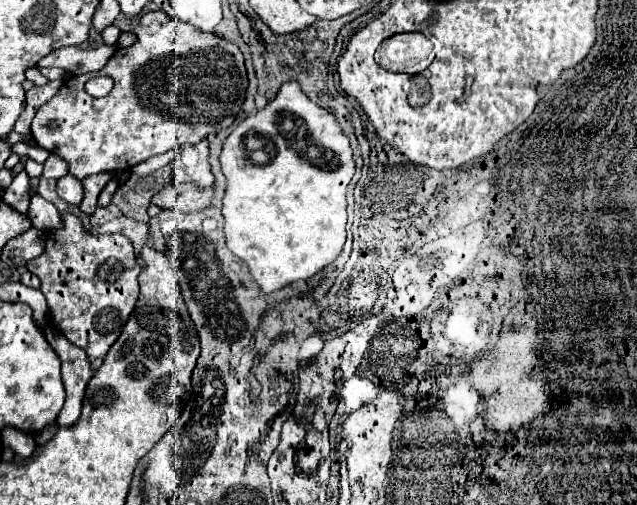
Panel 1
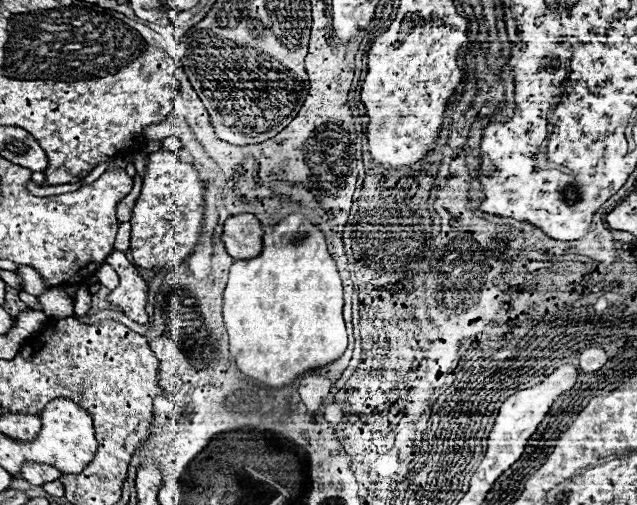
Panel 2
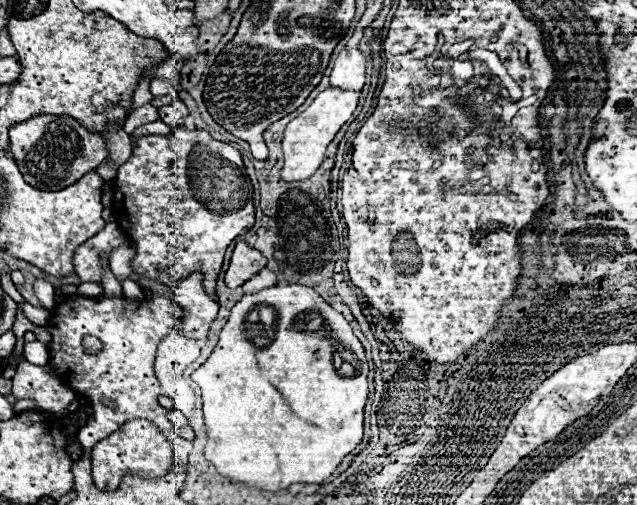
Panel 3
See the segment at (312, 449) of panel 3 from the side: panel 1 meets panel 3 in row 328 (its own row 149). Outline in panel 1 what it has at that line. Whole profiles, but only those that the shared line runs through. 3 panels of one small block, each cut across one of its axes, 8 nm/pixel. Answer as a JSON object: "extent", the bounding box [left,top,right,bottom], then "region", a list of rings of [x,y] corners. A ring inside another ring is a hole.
{"extent":[220,80,356,294],"region":[[[296,80],[284,82],[274,100],[246,116],[234,128],[224,142],[220,166],[226,176],[226,194],[222,198],[226,242],[230,252],[248,264],[250,274],[262,292],[270,294],[296,280],[306,280],[338,258],[346,242],[346,188],[354,176],[356,164],[338,118],[314,104]],[[246,136],[268,136],[268,142],[272,142],[272,148],[276,150],[268,164],[254,164],[248,158]],[[310,148],[316,148],[320,156],[312,158]]]}

